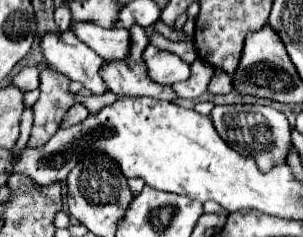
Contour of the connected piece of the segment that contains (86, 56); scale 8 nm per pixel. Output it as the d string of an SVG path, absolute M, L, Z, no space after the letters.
M67 30L63 36L45 34L41 38L41 52L53 68L69 80L81 82L91 94L105 94L109 90L101 78L101 56L77 40L73 32Z

